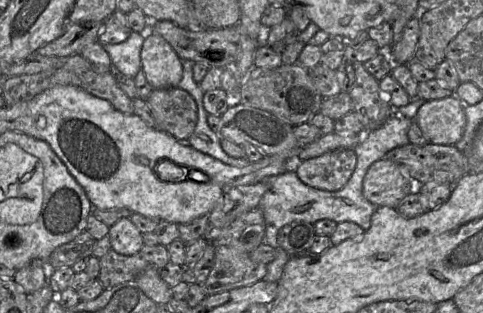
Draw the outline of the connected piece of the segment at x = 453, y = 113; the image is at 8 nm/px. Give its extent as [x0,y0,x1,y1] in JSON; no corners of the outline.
[414,94,466,145]

